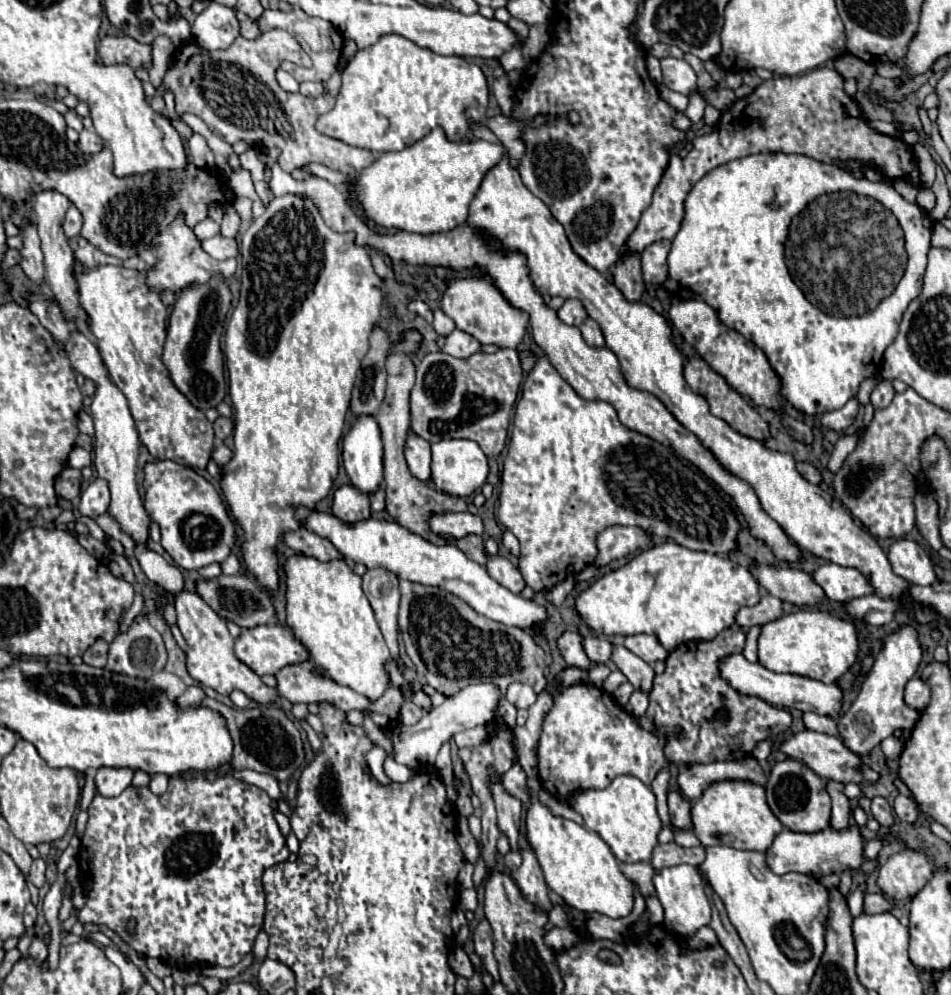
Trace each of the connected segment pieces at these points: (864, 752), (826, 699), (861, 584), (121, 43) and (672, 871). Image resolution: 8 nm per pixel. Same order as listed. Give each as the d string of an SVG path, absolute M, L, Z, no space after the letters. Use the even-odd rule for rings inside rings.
M904 625L884 641L880 655L876 657L866 681L862 683L858 699L838 719L840 739L848 751L854 751L854 755L858 757L868 757L870 751L878 747L880 741L890 737L896 729L912 729L918 723L920 713L906 705L904 687L916 675L920 659L922 659L922 649L914 627Z
M730 655L724 659L724 663L720 665L720 673L722 677L740 693L746 695L754 695L764 699L766 703L772 705L780 705L780 707L796 707L800 711L812 711L816 715L826 715L826 717L838 717L842 711L842 701L844 701L844 693L840 689L840 685L836 683L822 683L810 677L800 677L800 675L780 675L774 673L758 663L750 663L744 659L744 655Z
M834 563L820 565L812 573L812 579L824 589L826 599L838 601L838 603L846 603L850 599L874 593L870 583L864 579L864 575L858 569L840 567Z
M106 35L98 43L98 53L104 65L126 63L132 69L150 67L150 45L142 45L128 35Z
M676 865L668 869L660 869L654 875L654 885L658 891L658 899L664 907L664 927L680 937L694 935L700 927L710 923L710 903L704 893L704 883L696 867Z

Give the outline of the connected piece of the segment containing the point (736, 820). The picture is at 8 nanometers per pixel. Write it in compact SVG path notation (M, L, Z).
M716 781L700 799L692 801L694 833L702 847L726 845L742 851L766 851L774 837L784 829L766 805L764 787L752 781Z

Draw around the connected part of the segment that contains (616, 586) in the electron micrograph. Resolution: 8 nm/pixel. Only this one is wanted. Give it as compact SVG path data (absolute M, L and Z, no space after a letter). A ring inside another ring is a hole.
M666 541L652 549L642 551L620 569L614 569L596 579L588 589L576 597L576 611L584 623L596 633L604 635L656 635L666 651L672 651L680 643L710 641L722 629L734 625L734 615L744 605L754 605L760 599L758 581L752 573L722 555L710 555L702 551L690 551L682 545Z

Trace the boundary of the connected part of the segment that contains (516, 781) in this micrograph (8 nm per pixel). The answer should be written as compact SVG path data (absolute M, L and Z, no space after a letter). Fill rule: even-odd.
M514 763L512 769L502 775L504 789L512 797L516 797L518 801L522 801L522 803L528 803L530 801L530 789L528 789L528 783L526 781L528 781L528 777L526 777L526 773L522 771L522 767L518 763Z

